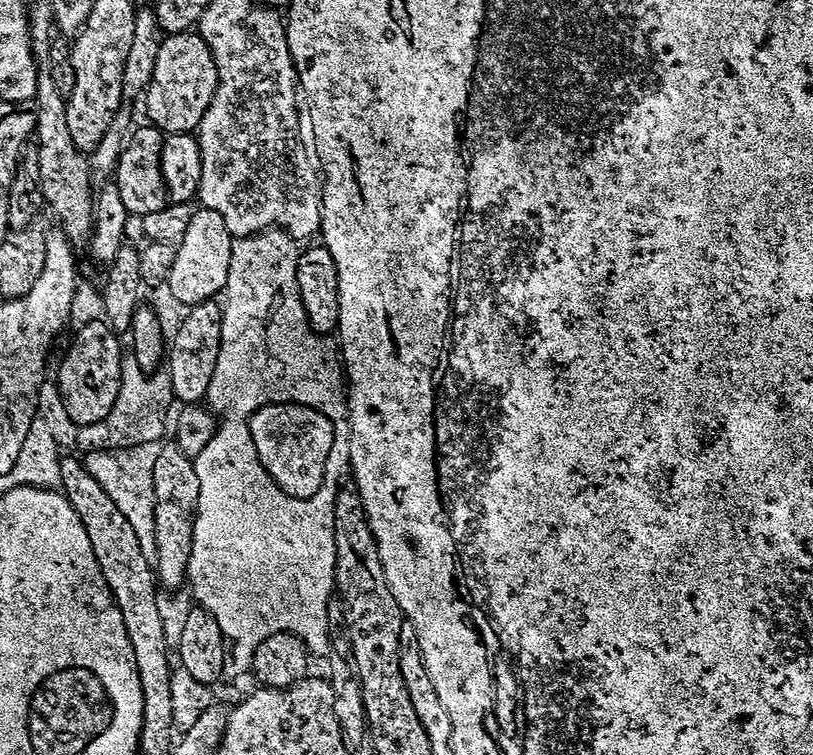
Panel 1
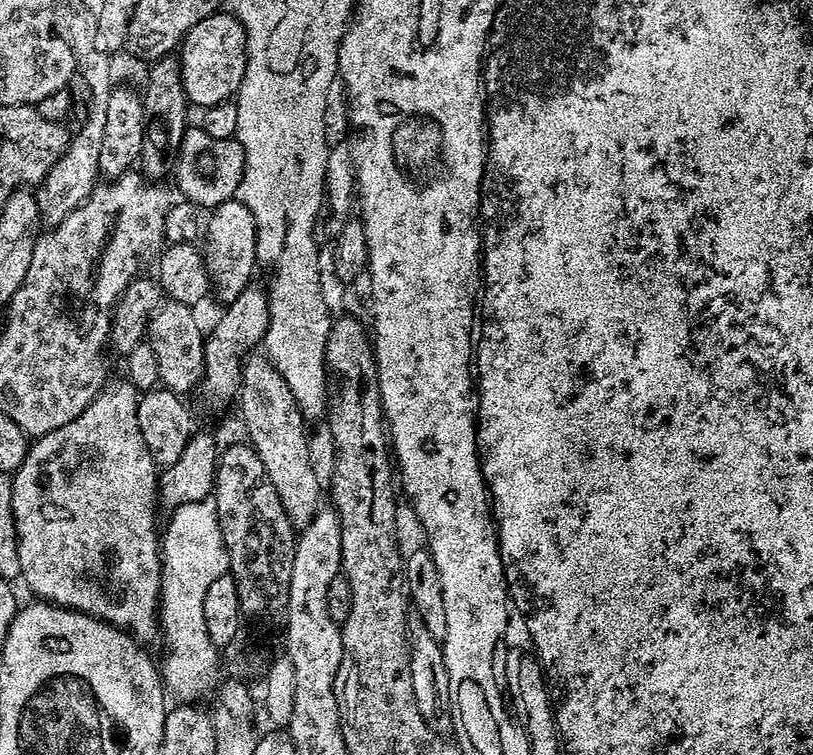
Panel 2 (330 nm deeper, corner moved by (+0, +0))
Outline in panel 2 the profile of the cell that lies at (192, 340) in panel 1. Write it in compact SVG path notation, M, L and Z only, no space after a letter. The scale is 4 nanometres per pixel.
M238 198L222 202L217 208L211 209L209 216L212 217L209 218L208 224L206 220L208 248L203 249L204 261L208 263L211 291L221 300L221 305L227 306L234 302L234 298L238 298L238 294L242 294L242 290L246 290L253 283L252 271L257 271L258 268L256 262L256 223L254 222L254 214L250 214L250 210L246 210L246 206Z

